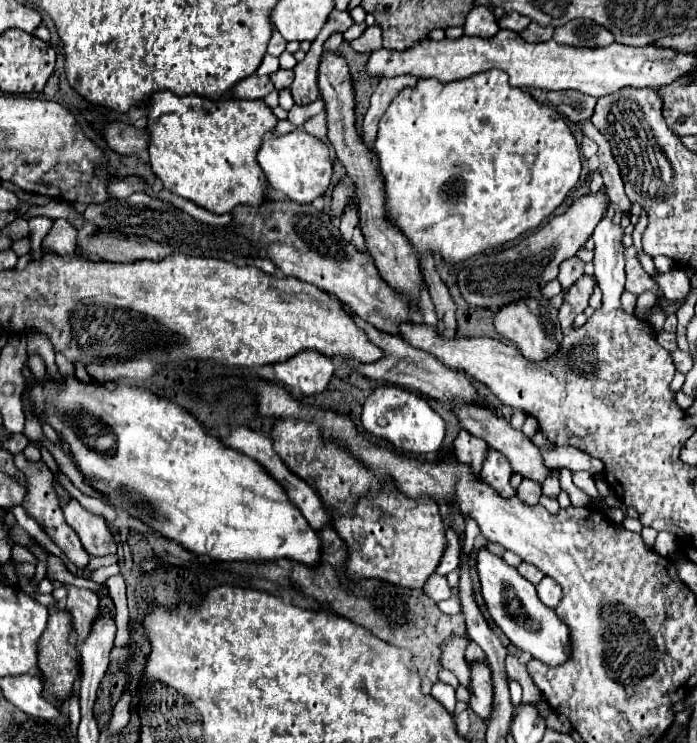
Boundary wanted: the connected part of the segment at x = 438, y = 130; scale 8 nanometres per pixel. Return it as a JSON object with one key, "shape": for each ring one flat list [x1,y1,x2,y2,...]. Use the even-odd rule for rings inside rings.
{"shape":[[501,70,481,72,477,76,449,82,449,84,443,84,437,78,421,78,415,86,401,90,393,98,393,102,385,110,385,114,381,116,379,136,375,140,375,150,377,150,381,172,385,178,389,220,395,222,405,232,409,242,415,246,417,254,421,254,425,250,441,252,443,260,447,260,447,262,463,262,463,260,467,260,475,254,481,254,489,248,499,248,503,242,515,240,523,232,535,230,565,200,565,196,569,194,569,190,577,184,577,180,581,176,579,146,577,146,573,132,569,130,569,126,561,118,561,114,549,104,539,104,529,92,525,92,521,88,513,88,509,84,505,72,501,72]]}

